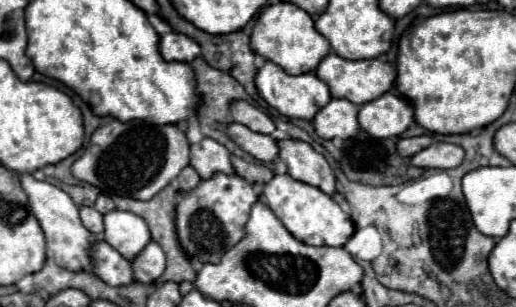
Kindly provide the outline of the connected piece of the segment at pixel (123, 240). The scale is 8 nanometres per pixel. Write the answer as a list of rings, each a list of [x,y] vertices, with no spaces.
[[[111,211],[103,217],[103,223],[105,241],[129,261],[143,249],[143,245],[147,245],[147,241],[151,241],[147,223],[141,217],[135,217],[135,213]]]

